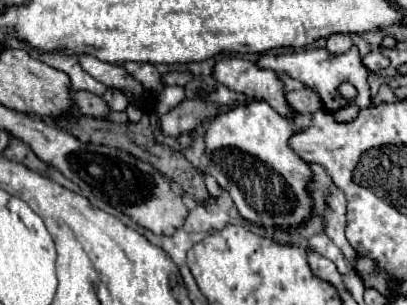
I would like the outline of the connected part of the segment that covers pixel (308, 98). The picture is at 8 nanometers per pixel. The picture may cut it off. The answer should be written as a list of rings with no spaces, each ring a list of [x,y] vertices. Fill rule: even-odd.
[[[299,89],[299,91],[289,91],[285,95],[285,101],[289,107],[293,107],[299,113],[315,113],[321,109],[321,101],[315,91],[311,89]]]

